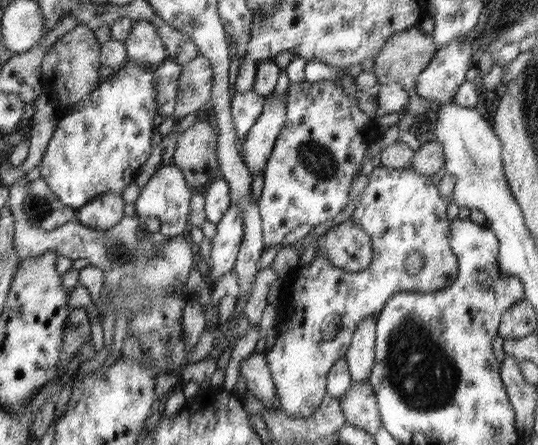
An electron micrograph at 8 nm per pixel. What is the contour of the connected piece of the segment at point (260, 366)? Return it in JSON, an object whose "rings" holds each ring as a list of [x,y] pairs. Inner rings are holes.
{"rings":[[[253,352],[249,358],[241,364],[240,374],[246,379],[247,392],[252,394],[254,398],[258,398],[263,405],[270,405],[271,402],[276,403],[276,406],[278,405],[279,402],[276,396],[277,389],[273,383],[273,375],[269,369],[269,364],[267,363],[264,353],[261,355]]]}

